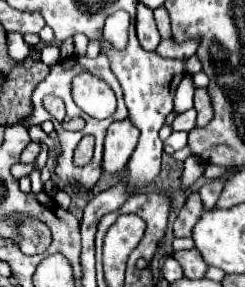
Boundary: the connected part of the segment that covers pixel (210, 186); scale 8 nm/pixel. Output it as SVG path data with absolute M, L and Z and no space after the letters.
M217 179L217 181L207 181L201 189L199 189L199 197L203 201L203 209L205 211L211 211L217 207L217 199L223 191L223 185L225 185L225 179Z

